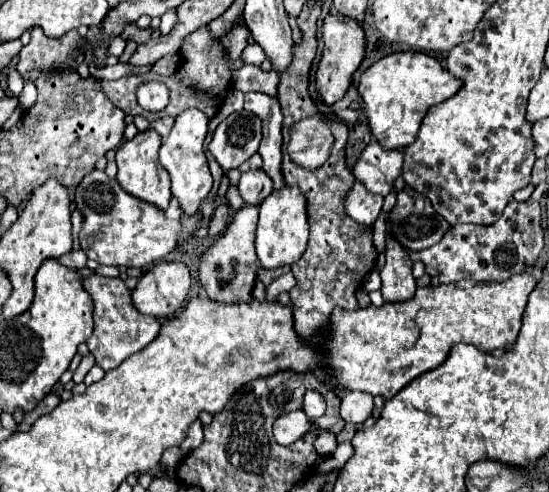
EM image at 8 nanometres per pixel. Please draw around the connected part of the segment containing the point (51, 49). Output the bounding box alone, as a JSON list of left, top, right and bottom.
[17,29,85,75]

